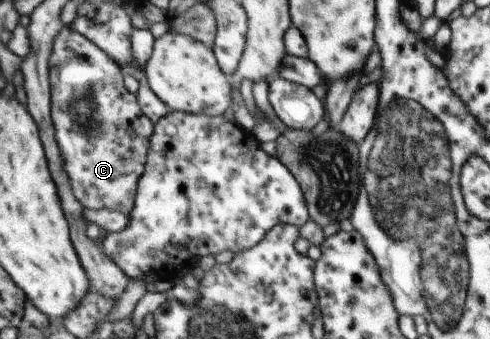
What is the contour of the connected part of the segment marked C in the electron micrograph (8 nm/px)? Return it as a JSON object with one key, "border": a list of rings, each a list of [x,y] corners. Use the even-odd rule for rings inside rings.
{"border":[[[65,25],[59,32],[51,55],[51,116],[62,149],[64,169],[74,195],[85,208],[108,208],[131,214],[137,199],[139,181],[149,161],[156,124],[143,113],[137,94],[126,87],[125,74],[121,65],[106,50],[82,35],[73,25]]]}

